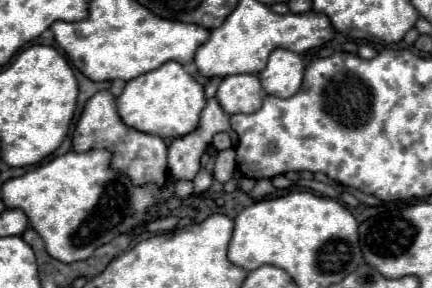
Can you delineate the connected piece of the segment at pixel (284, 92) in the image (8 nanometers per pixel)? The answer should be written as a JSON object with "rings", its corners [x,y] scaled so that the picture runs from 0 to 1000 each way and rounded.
{"rings":[[[641,167],[627,181],[613,243],[600,250],[600,278],[618,326],[669,340],[692,313],[701,250],[706,250],[706,208],[697,188]]]}

